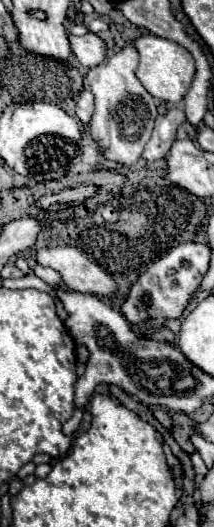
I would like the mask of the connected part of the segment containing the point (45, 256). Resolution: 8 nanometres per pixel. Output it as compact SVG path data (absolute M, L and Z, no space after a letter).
M59 245L53 247L53 251L39 251L39 265L55 269L63 283L79 293L93 293L111 299L117 289L115 281L75 247Z

